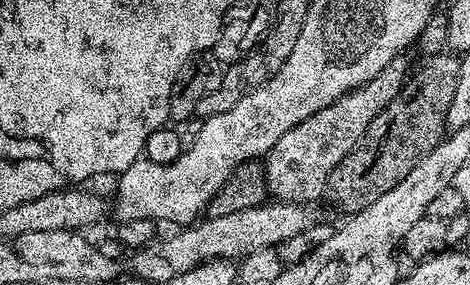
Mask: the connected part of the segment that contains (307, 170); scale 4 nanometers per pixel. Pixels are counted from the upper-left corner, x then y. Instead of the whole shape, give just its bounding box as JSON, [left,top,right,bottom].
[263,55,410,203]

